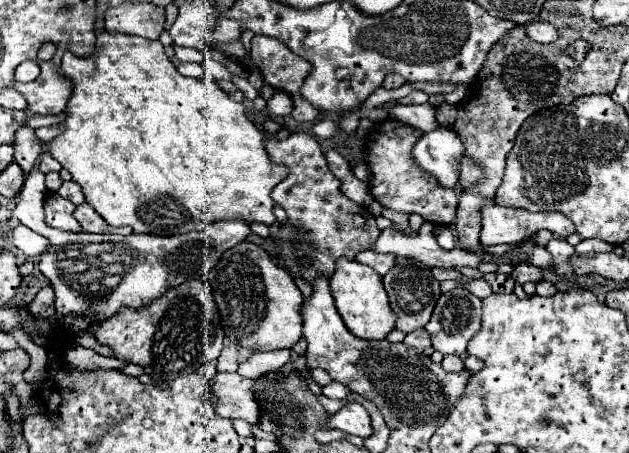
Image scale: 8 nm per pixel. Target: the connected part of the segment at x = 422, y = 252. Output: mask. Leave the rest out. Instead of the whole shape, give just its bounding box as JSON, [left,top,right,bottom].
[373,222,481,268]

